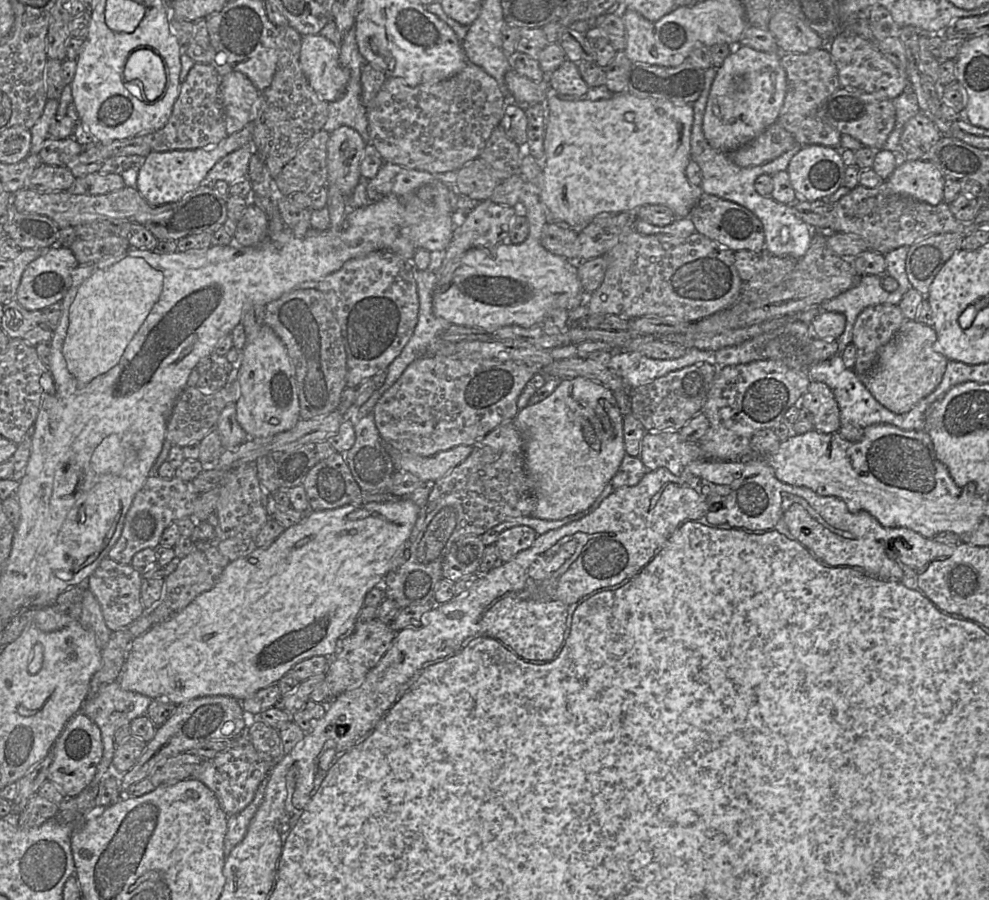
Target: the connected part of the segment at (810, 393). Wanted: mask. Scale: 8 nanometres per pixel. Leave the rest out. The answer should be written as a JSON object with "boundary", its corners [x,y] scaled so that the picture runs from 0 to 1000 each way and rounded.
{"boundary":[[[820,422],[808,451],[822,461],[823,478],[833,482],[848,479],[850,469],[847,448],[834,426]]]}

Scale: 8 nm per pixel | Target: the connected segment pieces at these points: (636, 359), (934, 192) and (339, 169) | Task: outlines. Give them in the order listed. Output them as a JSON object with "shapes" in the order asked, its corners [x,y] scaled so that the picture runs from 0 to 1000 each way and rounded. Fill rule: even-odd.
{"shapes":[[[[698,387],[684,399],[660,399],[643,390],[621,390],[614,409],[626,417],[637,434],[676,413],[703,403],[720,401],[721,392]]],[[[923,178],[906,184],[896,201],[909,216],[946,229],[953,223],[956,200],[942,180]]],[[[345,140],[331,158],[331,207],[338,206],[352,220],[364,201],[364,181],[370,158],[357,142]]]]}

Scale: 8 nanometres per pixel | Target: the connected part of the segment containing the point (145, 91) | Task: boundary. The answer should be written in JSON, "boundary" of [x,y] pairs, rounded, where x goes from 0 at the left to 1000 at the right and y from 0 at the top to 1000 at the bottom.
{"boundary":[[[140,53],[131,60],[124,77],[124,87],[131,98],[135,92],[149,113],[163,109],[169,96],[165,66],[152,53]]]}

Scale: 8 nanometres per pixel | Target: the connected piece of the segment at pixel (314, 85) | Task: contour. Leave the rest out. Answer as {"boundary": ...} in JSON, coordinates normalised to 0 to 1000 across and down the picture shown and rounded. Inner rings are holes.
{"boundary":[[[324,38],[305,40],[302,63],[303,74],[310,87],[312,94],[320,102],[322,108],[333,114],[340,112],[347,107],[354,88],[352,77],[347,74],[343,69],[343,59],[343,51]]]}

